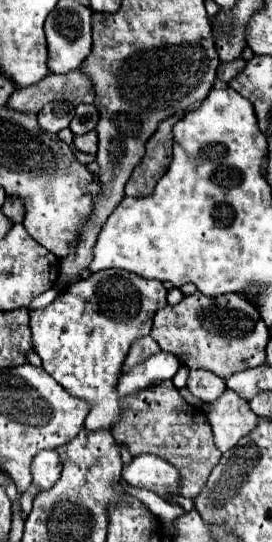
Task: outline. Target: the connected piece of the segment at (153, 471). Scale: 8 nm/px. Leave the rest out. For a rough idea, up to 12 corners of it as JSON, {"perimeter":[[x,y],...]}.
{"perimeter":[[143,454],[123,468],[123,480],[159,496],[177,496],[179,472],[165,460]]}

